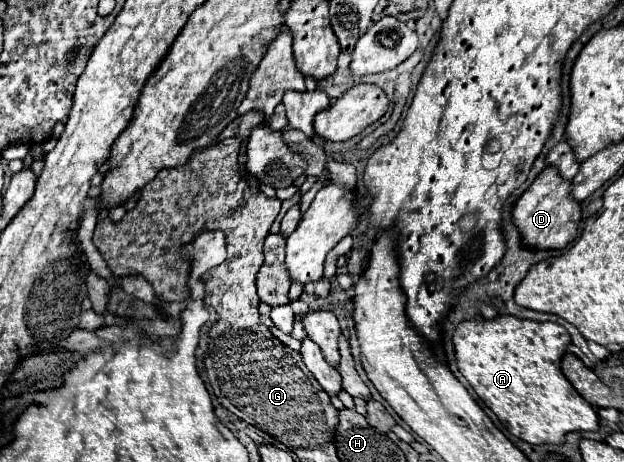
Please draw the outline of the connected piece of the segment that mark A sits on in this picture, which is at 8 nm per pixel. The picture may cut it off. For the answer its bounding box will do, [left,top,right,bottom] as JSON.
[453,315,599,443]

